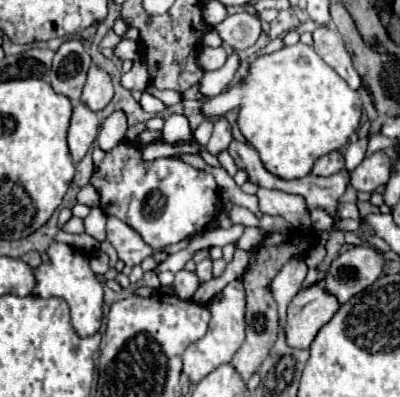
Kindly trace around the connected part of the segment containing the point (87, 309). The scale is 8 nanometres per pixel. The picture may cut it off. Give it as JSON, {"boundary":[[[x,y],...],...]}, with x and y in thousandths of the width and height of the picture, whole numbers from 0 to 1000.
{"boundary":[[[130,612],[120,622],[120,662],[100,662],[85,678],[90,718],[85,743],[95,748],[160,748],[175,768],[175,814],[200,849],[235,844],[260,804],[260,728],[225,678],[225,637],[170,617],[170,612]]]}

